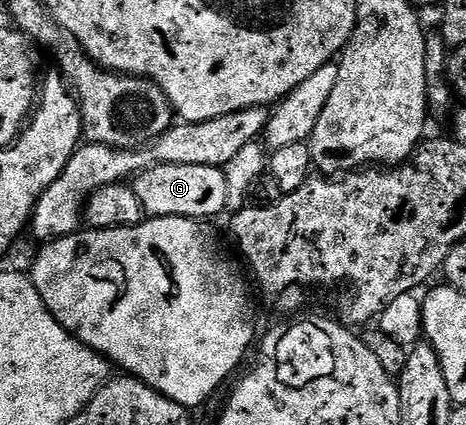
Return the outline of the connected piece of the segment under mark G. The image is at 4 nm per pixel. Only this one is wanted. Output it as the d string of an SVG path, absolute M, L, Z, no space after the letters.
M160 164L148 168L144 173L133 179L132 185L136 196L140 196L143 211L152 218L201 218L214 220L217 214L227 213L228 210L228 180L223 167L208 164Z

